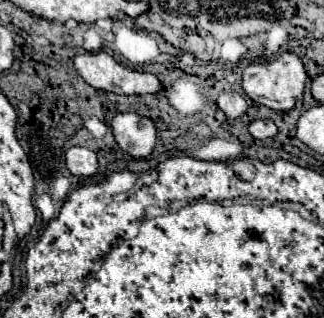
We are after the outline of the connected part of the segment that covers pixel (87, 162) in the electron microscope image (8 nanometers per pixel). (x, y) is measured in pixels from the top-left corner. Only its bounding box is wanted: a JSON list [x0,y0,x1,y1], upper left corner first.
[65,146,99,176]

